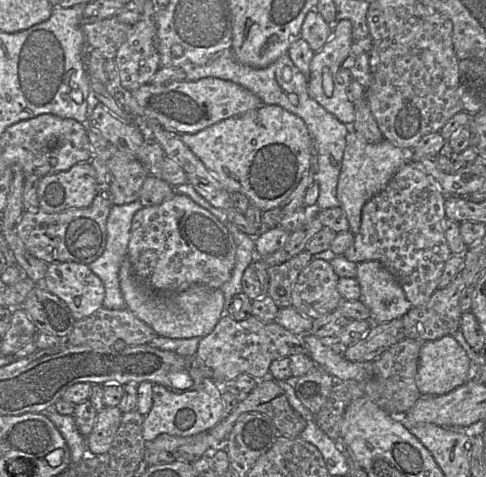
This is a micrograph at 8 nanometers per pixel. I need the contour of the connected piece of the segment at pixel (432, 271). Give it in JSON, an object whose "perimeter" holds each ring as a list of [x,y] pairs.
{"perimeter":[[[408,161],[386,187],[364,205],[360,230],[343,257],[356,264],[364,261],[382,263],[398,281],[412,307],[424,305],[438,289],[444,266],[452,255],[443,229],[446,220],[445,198],[436,180],[421,167]]]}

